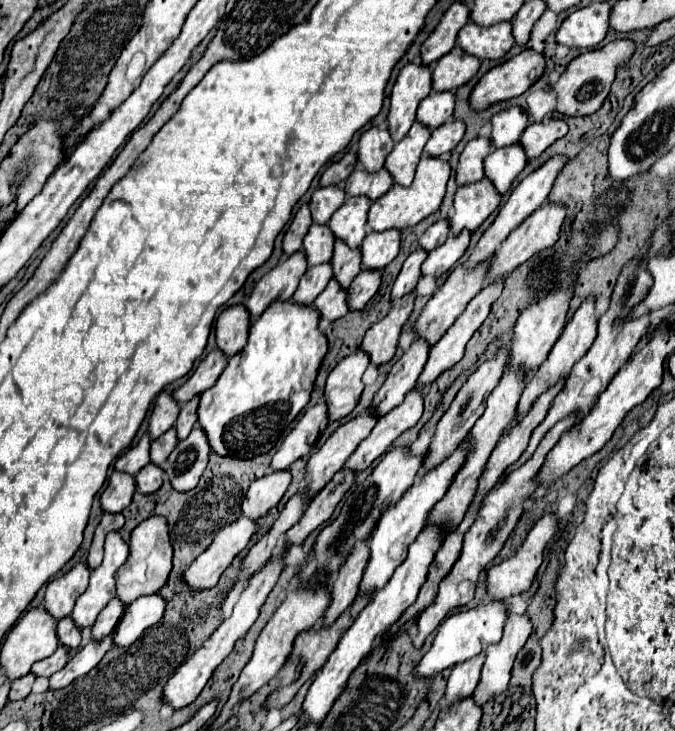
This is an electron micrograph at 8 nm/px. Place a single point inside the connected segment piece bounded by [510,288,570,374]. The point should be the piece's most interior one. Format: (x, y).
(539, 326)

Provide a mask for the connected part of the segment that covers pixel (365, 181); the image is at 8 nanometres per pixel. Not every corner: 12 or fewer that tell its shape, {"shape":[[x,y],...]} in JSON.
{"shape":[[360,166],[344,182],[348,198],[372,202],[392,188],[384,168],[368,174]]}

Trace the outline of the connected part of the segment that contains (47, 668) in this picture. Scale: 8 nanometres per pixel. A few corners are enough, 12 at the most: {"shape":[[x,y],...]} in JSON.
{"shape":[[60,646],[36,662],[34,676],[52,676],[68,662],[70,652]]}

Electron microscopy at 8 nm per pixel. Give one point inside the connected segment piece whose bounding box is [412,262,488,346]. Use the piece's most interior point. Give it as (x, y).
(461, 286)

